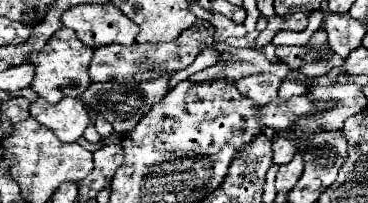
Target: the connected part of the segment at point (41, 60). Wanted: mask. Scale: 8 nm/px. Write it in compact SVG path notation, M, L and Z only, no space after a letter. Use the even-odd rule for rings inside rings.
M61 27L59 31L55 31L55 37L51 37L41 51L29 55L29 61L35 63L35 67L37 67L31 87L39 93L39 97L47 99L49 103L59 103L67 95L79 97L91 85L91 79L89 79L89 73L87 73L91 55L93 55L93 49L83 45L75 37L73 29Z

